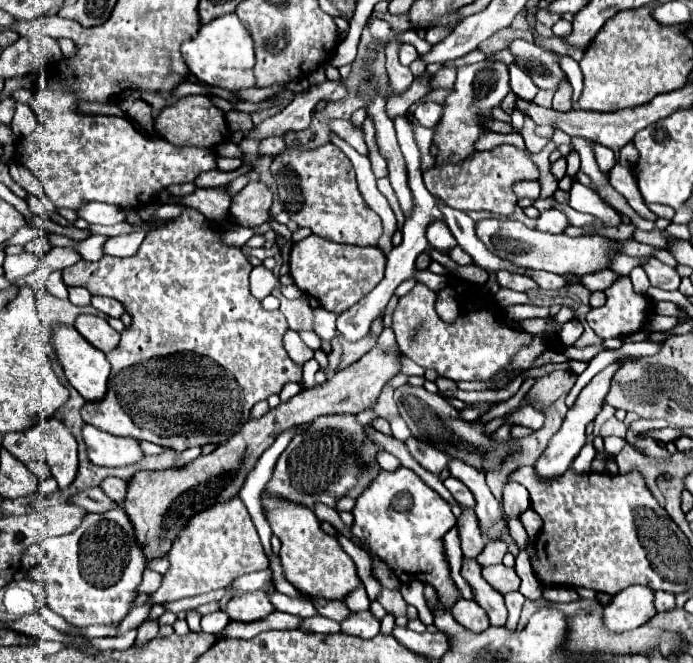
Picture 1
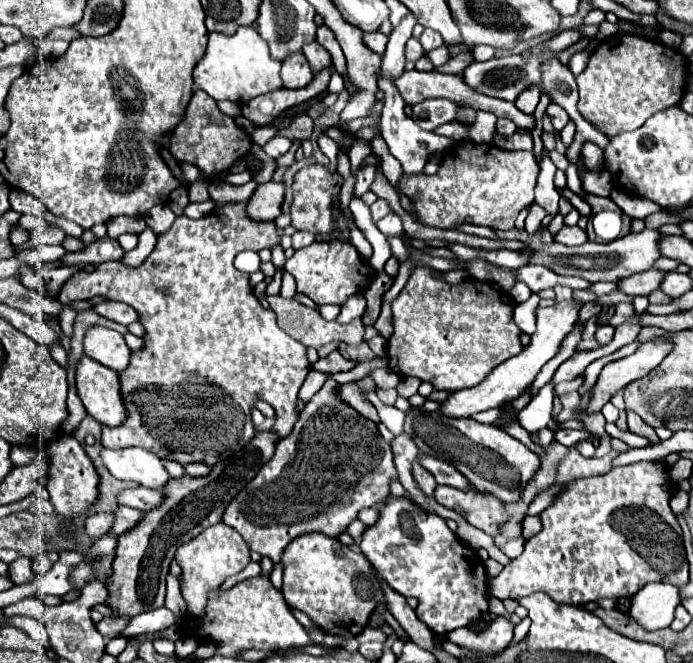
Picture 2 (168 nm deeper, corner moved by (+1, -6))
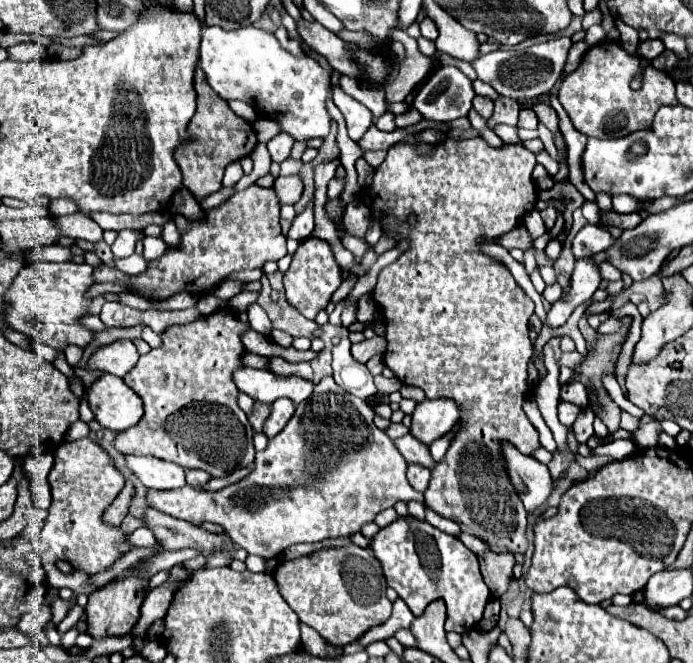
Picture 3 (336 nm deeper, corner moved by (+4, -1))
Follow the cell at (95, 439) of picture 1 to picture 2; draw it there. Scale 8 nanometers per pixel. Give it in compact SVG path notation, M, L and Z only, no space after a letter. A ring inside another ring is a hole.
M103 448L101 460L115 478L133 480L145 488L161 488L169 480L161 458L145 448Z

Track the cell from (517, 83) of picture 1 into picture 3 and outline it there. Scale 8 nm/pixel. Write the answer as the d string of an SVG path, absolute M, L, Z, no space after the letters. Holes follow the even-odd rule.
M522 109L520 111L518 127L522 127L522 129L536 129L538 127L538 119L534 117L534 111L532 109Z

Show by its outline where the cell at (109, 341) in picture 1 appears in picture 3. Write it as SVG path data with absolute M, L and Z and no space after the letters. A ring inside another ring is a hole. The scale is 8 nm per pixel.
M124 339L98 349L92 355L88 369L102 369L116 377L124 377L138 363L138 359L140 359L140 353L136 351L134 343Z

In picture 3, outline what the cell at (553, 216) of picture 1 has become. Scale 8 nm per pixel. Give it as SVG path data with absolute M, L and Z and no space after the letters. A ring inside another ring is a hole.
M586 225L574 237L572 251L574 251L576 257L586 257L586 253L594 255L594 253L610 249L612 243L614 243L614 239L612 239L612 235L606 229L600 229L596 225Z

